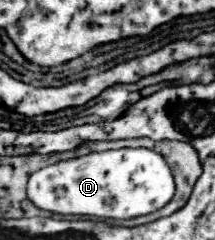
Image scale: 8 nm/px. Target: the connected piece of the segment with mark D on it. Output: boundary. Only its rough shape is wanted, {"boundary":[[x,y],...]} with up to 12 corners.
{"boundary":[[149,148],[93,152],[29,176],[47,212],[135,218],[175,192]]}

